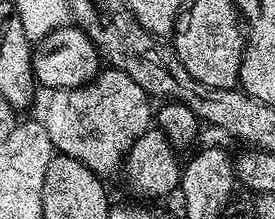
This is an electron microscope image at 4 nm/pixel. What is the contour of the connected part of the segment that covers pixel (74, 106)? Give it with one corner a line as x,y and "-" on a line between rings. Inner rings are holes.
102,69
87,85
54,91
48,97
43,122
54,152
75,157
102,177
122,170
126,154
155,119
151,97
122,71

